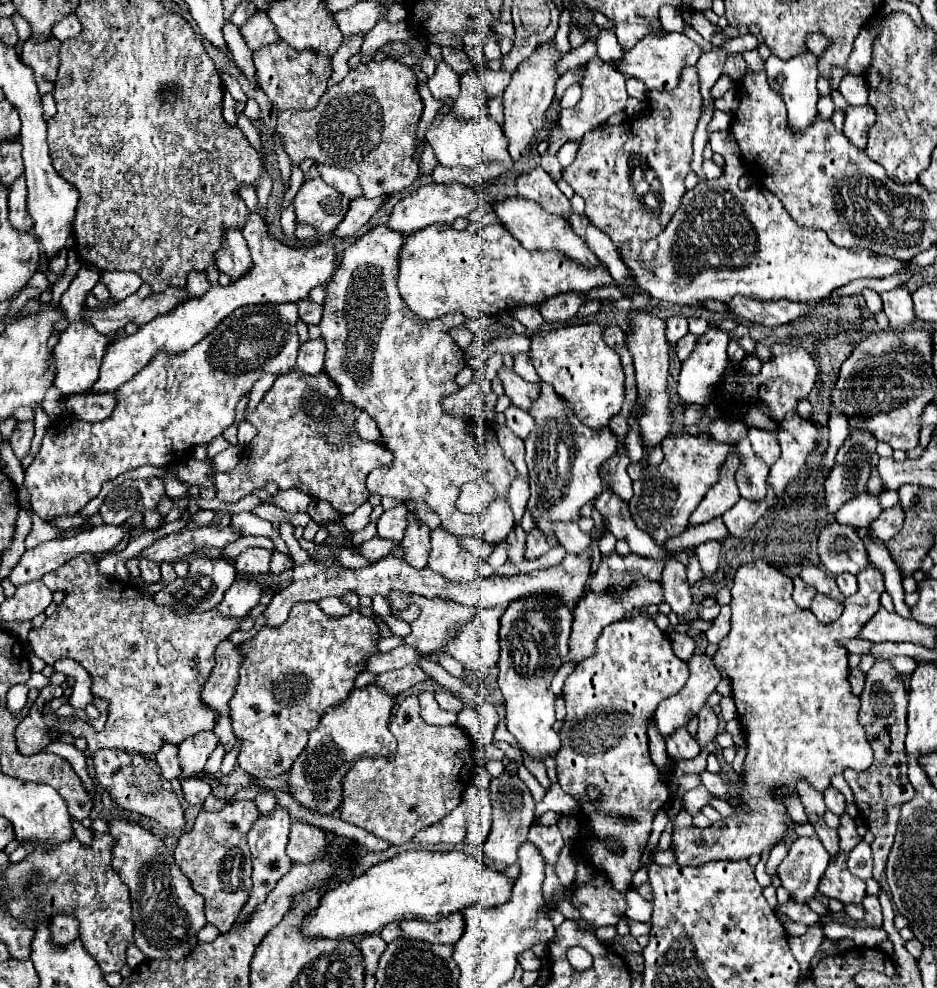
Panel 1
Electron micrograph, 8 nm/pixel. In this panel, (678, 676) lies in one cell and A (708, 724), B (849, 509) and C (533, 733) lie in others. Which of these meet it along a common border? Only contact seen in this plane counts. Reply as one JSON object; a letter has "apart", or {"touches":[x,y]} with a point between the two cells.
{"A":"apart","B":"apart","C":{"touches":[560,743]}}

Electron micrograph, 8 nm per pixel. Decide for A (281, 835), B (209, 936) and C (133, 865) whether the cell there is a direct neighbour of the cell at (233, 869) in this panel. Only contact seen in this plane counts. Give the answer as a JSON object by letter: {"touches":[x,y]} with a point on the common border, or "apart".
{"A":{"touches":[251,866]},"B":{"touches":[214,926]},"C":{"touches":[191,885]}}

